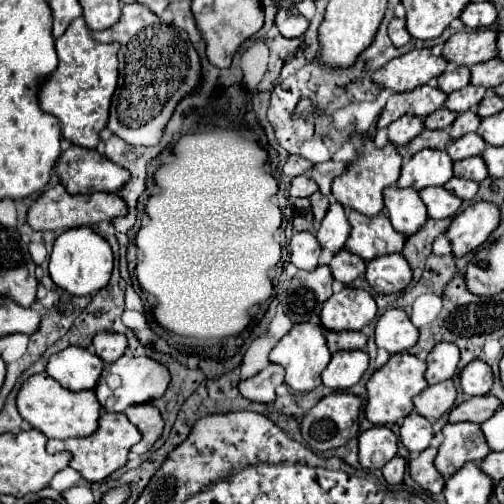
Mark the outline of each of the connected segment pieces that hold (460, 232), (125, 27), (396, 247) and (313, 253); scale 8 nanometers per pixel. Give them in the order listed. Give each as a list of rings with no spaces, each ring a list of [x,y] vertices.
[[[476,202],[456,214],[446,230],[446,238],[452,244],[452,254],[460,258],[482,246],[498,222],[500,210],[492,202]]]
[[[124,4],[122,18],[108,30],[92,32],[98,42],[120,44],[120,78],[110,106],[108,128],[134,146],[154,146],[170,120],[178,100],[200,84],[200,58],[186,34],[174,24],[164,24],[142,4]]]
[[[354,210],[348,212],[348,222],[352,226],[352,234],[346,240],[348,252],[368,262],[372,258],[402,250],[406,238],[402,234],[396,234],[384,212],[380,212],[378,216],[364,216]]]
[[[298,232],[290,240],[290,262],[300,270],[314,270],[320,258],[320,244],[314,234]]]

